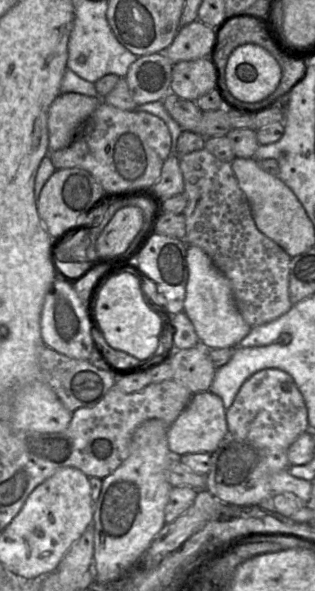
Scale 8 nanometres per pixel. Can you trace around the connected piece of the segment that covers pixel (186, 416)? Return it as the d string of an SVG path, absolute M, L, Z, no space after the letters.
M211 391L193 394L187 407L170 425L167 439L170 450L178 455L214 452L228 430L223 401Z

